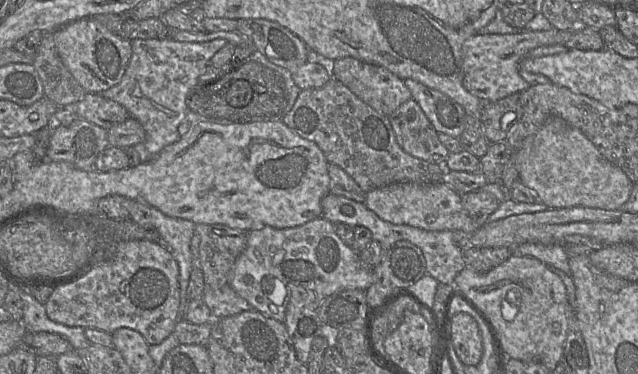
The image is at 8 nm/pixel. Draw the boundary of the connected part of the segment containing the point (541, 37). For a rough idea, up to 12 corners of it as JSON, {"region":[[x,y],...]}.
{"region":[[570,30],[477,34],[462,46],[463,86],[495,102],[531,85],[520,62]]}

